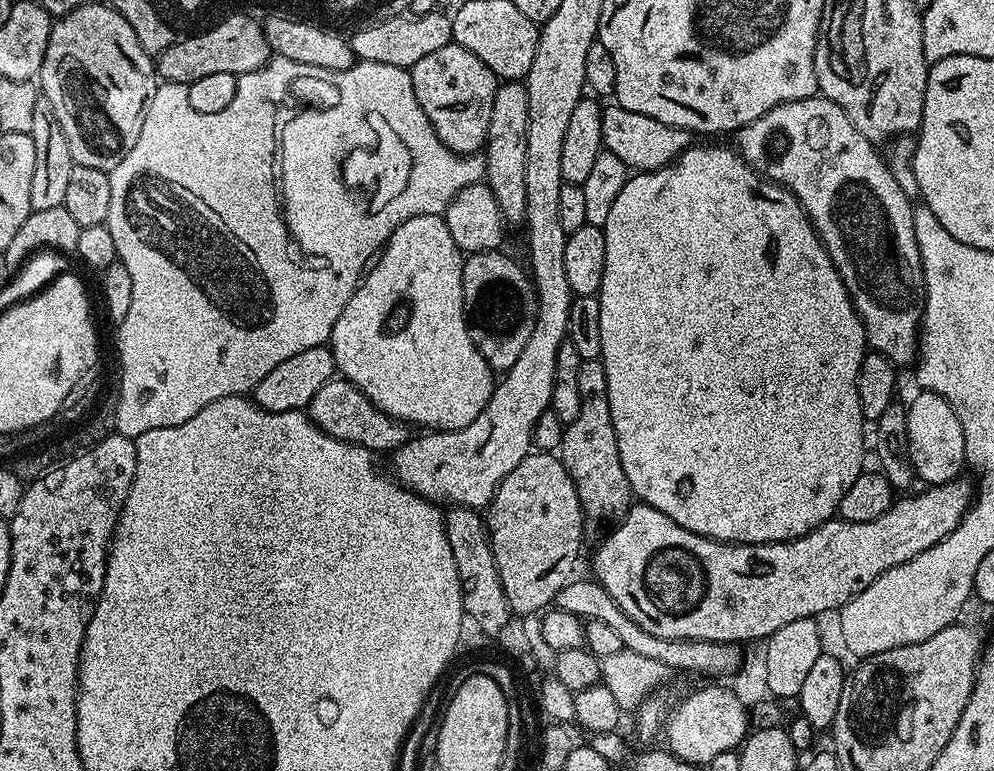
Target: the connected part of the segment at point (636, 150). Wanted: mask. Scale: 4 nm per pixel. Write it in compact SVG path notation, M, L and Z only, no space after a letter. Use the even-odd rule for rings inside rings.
M619 106L611 107L605 107L602 111L604 148L610 154L614 154L614 158L622 158L622 162L633 173L658 170L676 159L693 143L693 133L684 128L666 126L666 122L646 118L646 114L634 114L634 110L626 110Z

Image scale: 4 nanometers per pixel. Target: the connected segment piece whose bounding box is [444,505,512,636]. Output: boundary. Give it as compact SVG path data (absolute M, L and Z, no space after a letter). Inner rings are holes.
M453 505L444 514L447 542L459 574L464 611L472 615L487 636L497 636L509 625L512 611L501 584L492 543L488 537L487 523L483 515L472 508Z

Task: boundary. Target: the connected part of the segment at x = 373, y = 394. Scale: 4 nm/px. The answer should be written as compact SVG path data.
M422 214L402 222L390 234L382 254L365 271L332 331L332 357L343 379L360 390L378 410L409 425L421 424L421 429L438 432L470 426L482 414L482 406L490 402L494 387L492 367L478 354L468 333L462 294L462 253L449 236L443 215Z

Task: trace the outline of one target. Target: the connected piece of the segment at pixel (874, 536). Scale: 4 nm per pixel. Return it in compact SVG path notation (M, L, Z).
M957 478L945 484L934 484L925 487L923 489L925 492L913 491L911 494L901 495L904 497L901 500L899 497L893 503L892 508L886 510L886 514L882 514L873 520L842 520L833 518L826 521L822 526L810 530L806 535L800 536L797 540L779 540L773 544L728 544L725 540L713 540L711 536L694 534L690 530L678 526L678 522L674 522L674 518L666 518L666 514L662 514L662 510L654 510L654 506L636 502L629 508L623 520L613 527L616 529L597 546L596 553L592 556L591 575L604 587L606 594L610 594L610 598L614 598L614 602L618 602L618 606L622 606L626 618L638 622L638 626L642 626L642 630L649 631L656 638L705 640L706 642L722 642L723 644L735 644L737 646L743 645L752 639L768 639L780 627L787 626L790 622L798 622L799 619L815 618L824 610L843 608L858 594L862 594L862 590L866 590L866 586L874 583L886 570L890 570L902 562L910 562L910 558L918 558L918 554L922 554L922 550L930 550L930 546L942 542L942 538L949 536L960 525L962 518L968 513L969 508L972 507L974 484L971 479L969 479L970 481L964 479Z

